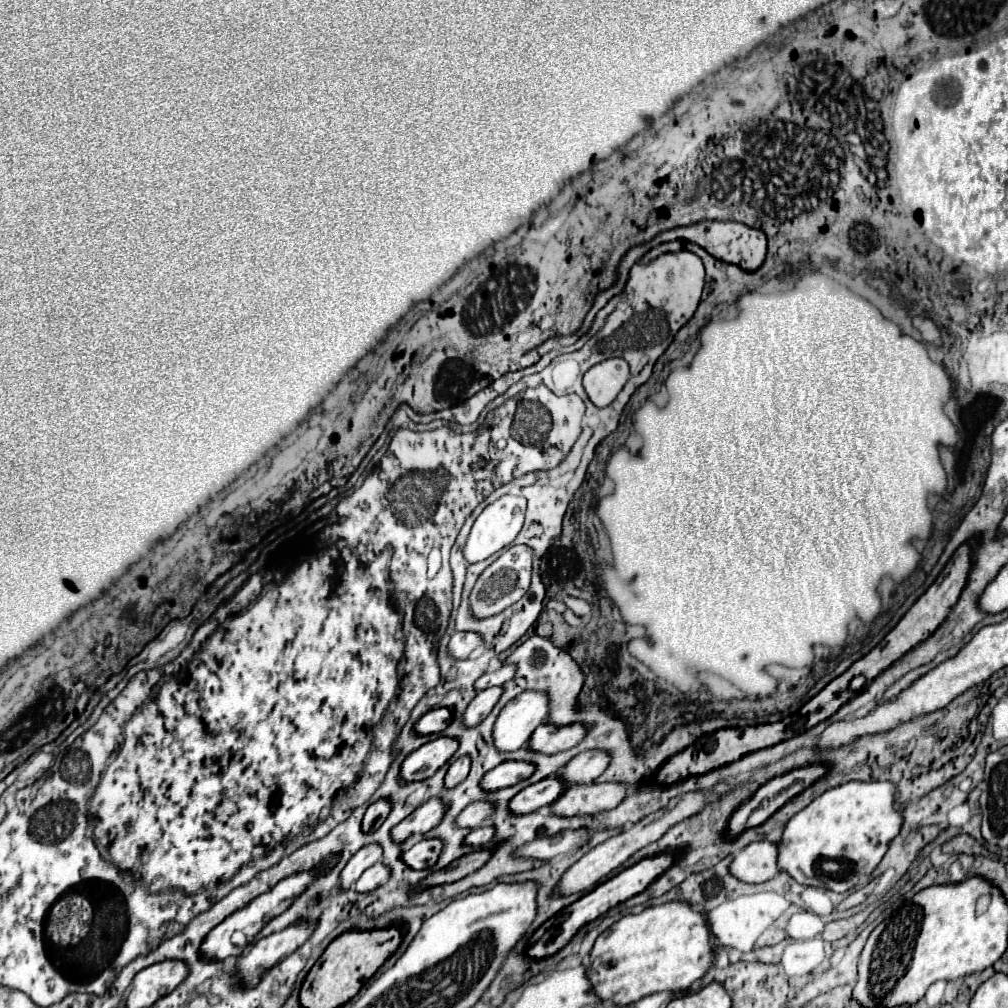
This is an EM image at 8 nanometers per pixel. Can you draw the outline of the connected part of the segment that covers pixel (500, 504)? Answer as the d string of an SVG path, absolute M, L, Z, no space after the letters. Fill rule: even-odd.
M503 495L499 497L497 501L493 501L491 505L487 505L483 509L483 513L477 517L471 533L469 533L469 539L465 543L465 549L463 549L463 555L469 563L477 563L477 561L483 561L487 557L491 557L493 553L505 549L507 545L513 543L513 539L517 537L517 533L521 531L523 527L523 519L525 519L525 507L527 507L527 499L521 497L521 495Z

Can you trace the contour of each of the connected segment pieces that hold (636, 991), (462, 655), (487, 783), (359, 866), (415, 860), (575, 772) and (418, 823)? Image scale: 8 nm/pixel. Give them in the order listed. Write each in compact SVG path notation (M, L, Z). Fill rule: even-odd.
M671 901L655 907L647 907L637 915L625 915L617 923L613 923L607 931L603 931L595 947L591 951L593 967L589 969L587 977L591 981L591 991L601 1001L611 1001L615 1005L629 1005L639 1001L645 995L655 991L685 991L697 979L705 975L713 961L713 949L709 943L709 929L701 913L695 913L689 903Z
M455 631L449 641L449 653L457 659L467 659L469 653L483 645L483 639L475 631Z
M505 761L485 775L485 779L481 781L481 787L489 789L489 791L509 787L509 785L515 785L515 783L531 777L533 773L535 773L535 765L529 761Z
M369 843L363 849L359 849L341 873L341 887L349 889L351 883L357 881L365 869L369 869L381 859L381 855L383 855L383 847L379 843Z
M437 837L421 839L409 851L403 853L403 859L413 869L431 869L439 861L441 851L443 851L441 839L437 839Z
M585 751L577 757L573 757L565 769L561 771L561 777L567 785L575 785L575 783L593 783L611 763L611 755L605 751Z
M439 797L429 799L417 811L413 811L413 815L409 815L409 819L401 821L391 831L393 841L407 841L415 835L425 835L427 831L431 831L433 827L437 827L441 823L447 809L449 809L449 805L443 799L439 799Z

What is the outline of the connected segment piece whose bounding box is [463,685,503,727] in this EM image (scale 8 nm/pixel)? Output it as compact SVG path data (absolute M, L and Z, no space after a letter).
M487 687L483 691L477 693L477 697L469 703L465 715L463 715L463 723L467 727L473 727L477 723L481 723L495 707L495 703L499 701L499 697L503 695L503 687Z

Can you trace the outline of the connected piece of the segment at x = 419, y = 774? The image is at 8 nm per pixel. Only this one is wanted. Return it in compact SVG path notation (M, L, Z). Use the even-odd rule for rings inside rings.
M437 737L413 751L401 765L401 777L405 781L421 781L443 767L459 749L457 737Z

